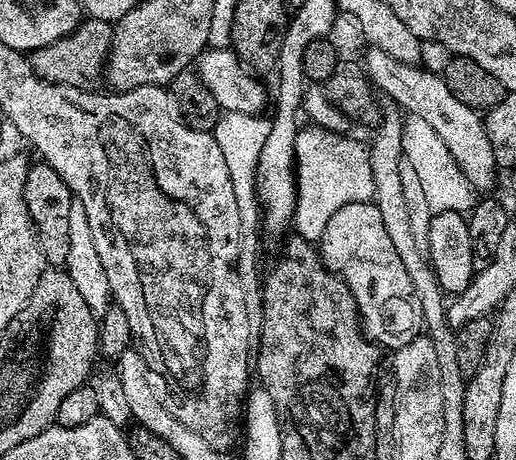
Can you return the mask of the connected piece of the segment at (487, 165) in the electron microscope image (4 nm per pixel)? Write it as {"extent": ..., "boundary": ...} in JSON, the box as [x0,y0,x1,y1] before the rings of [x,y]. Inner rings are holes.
{"extent":[364,46,498,190],"boundary":[[[369,46],[366,51],[364,66],[375,88],[379,92],[384,91],[386,97],[391,102],[397,103],[407,114],[423,118],[432,129],[436,130],[475,190],[490,188],[498,173],[498,166],[483,116],[474,107],[465,105],[454,96],[441,74],[417,64],[396,61],[390,54],[384,53],[381,47]]]}

